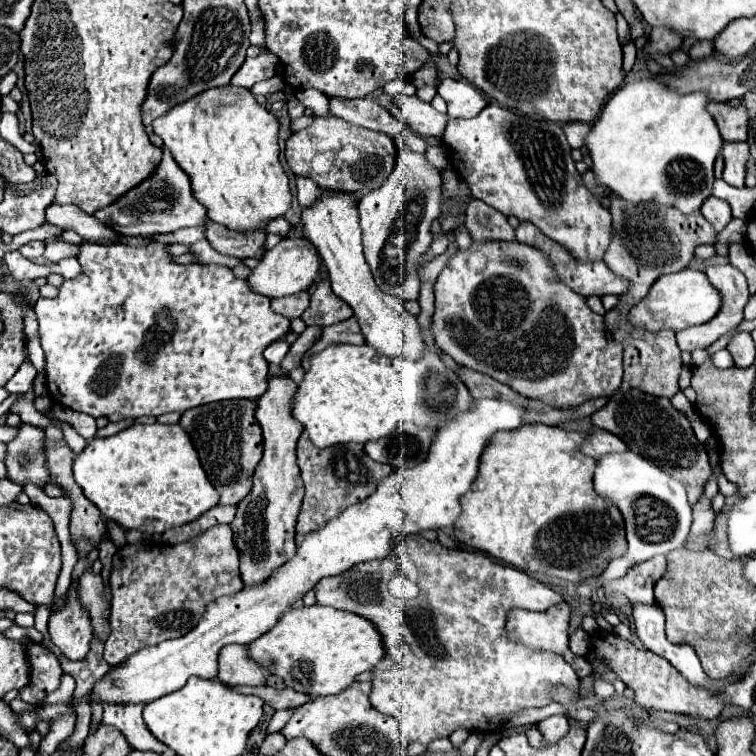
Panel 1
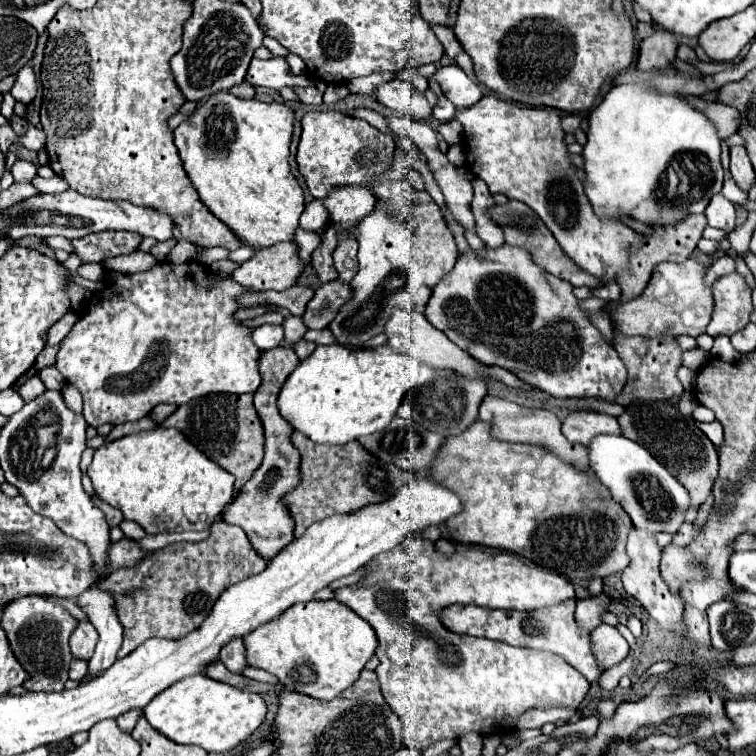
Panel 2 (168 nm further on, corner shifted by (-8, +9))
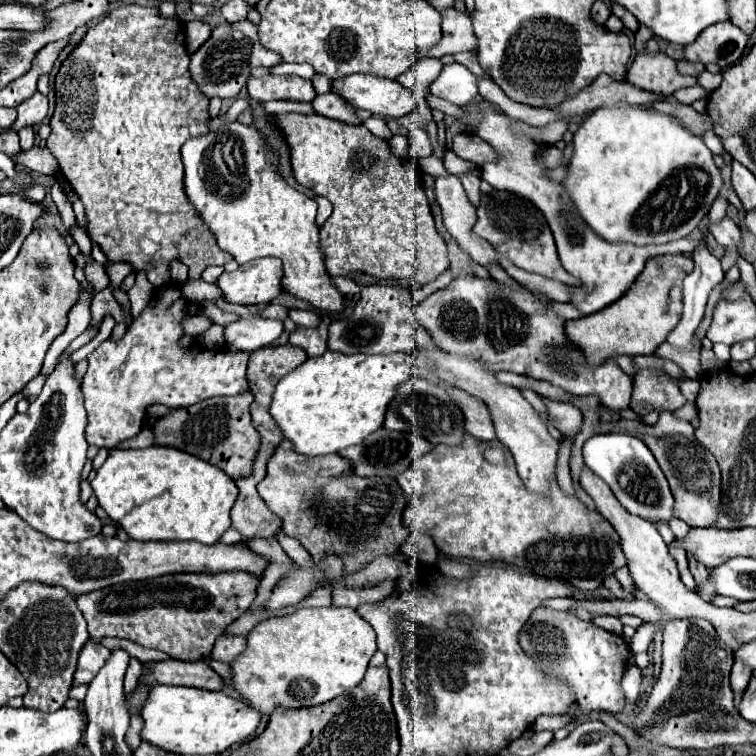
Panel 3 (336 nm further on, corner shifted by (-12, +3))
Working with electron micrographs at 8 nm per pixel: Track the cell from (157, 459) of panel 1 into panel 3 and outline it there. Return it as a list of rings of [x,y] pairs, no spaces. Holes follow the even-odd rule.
[[[150,446],[142,450],[110,452],[92,480],[98,504],[116,520],[132,540],[196,540],[216,544],[230,526],[230,508],[236,502],[238,486],[220,468],[172,446]]]

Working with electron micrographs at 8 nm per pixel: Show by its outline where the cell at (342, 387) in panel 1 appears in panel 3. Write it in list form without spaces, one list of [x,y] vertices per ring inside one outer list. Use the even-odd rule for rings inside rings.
[[[326,350],[318,358],[308,358],[286,374],[274,392],[270,414],[282,428],[294,450],[308,456],[340,452],[346,446],[364,442],[384,424],[388,404],[398,388],[416,376],[416,366],[408,354],[342,354]]]

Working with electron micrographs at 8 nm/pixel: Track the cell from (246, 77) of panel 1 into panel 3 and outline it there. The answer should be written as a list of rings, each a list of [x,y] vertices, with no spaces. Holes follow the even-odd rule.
[[[264,76],[248,80],[248,94],[254,100],[270,102],[270,100],[302,100],[312,102],[316,96],[312,82],[300,76]]]

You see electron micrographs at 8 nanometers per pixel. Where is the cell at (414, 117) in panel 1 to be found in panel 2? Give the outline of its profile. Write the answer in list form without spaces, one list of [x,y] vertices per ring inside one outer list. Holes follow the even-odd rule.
[[[390,80],[386,84],[376,86],[372,98],[382,106],[402,112],[404,116],[422,120],[432,116],[432,106],[424,98],[422,92],[416,92],[408,80]]]

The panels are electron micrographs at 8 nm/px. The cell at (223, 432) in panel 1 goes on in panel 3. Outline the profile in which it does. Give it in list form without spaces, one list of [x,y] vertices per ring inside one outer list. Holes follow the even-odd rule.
[[[242,394],[242,396],[208,398],[188,408],[172,410],[168,416],[160,418],[154,424],[154,436],[156,436],[154,444],[186,450],[188,454],[194,454],[218,466],[232,480],[246,478],[252,474],[252,464],[260,450],[260,434],[252,426],[252,418],[250,418],[252,402],[254,402],[252,394]]]

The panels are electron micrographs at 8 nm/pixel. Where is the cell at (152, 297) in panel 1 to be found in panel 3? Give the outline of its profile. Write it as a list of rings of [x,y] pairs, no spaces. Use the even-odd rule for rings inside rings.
[[[180,284],[158,288],[152,302],[146,304],[142,314],[132,320],[132,324],[126,328],[120,340],[108,338],[92,354],[86,356],[88,372],[82,380],[82,394],[84,394],[84,408],[88,412],[86,438],[90,444],[96,444],[100,448],[102,446],[114,448],[120,440],[136,436],[142,428],[142,420],[146,416],[148,406],[152,404],[184,408],[212,396],[238,396],[250,392],[250,382],[246,376],[246,366],[250,356],[248,352],[212,352],[212,350],[198,352],[198,348],[184,348],[180,344],[184,336],[182,320],[188,314],[190,314],[188,300]]]

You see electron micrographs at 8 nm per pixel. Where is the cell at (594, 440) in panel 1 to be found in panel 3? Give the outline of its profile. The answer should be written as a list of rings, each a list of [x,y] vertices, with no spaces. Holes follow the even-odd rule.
[[[544,398],[544,404],[548,408],[552,424],[562,432],[564,438],[574,438],[580,432],[584,418],[582,418],[582,412],[576,406],[552,402],[552,400],[546,400],[546,398]]]

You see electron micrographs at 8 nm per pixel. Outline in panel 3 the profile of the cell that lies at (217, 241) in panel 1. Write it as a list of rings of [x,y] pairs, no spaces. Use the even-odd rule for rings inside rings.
[[[132,4],[110,12],[110,18],[88,28],[80,44],[62,62],[54,82],[56,110],[50,118],[52,134],[46,142],[60,164],[62,176],[68,178],[86,208],[88,232],[108,260],[130,262],[136,270],[148,268],[148,262],[154,260],[156,268],[148,270],[148,280],[156,288],[168,282],[168,266],[174,256],[188,266],[190,280],[200,280],[202,272],[212,264],[224,266],[232,260],[228,252],[220,250],[214,234],[184,194],[180,148],[188,138],[208,132],[208,98],[188,78],[188,62],[180,18],[164,18],[158,8]]]

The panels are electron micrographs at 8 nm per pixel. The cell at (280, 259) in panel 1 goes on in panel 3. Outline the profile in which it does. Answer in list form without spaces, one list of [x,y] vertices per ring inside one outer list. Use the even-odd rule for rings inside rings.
[[[258,258],[242,264],[236,272],[224,272],[218,278],[218,286],[224,292],[224,300],[232,304],[266,304],[282,292],[282,262],[278,258]]]

